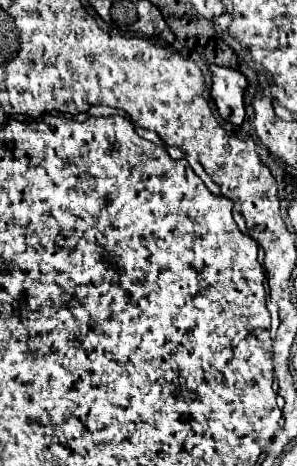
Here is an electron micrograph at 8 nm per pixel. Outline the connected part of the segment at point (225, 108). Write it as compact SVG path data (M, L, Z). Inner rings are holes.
M217 64L209 66L211 70L211 98L215 100L221 118L231 124L241 124L245 118L243 92L247 88L247 80L241 72L223 68Z

